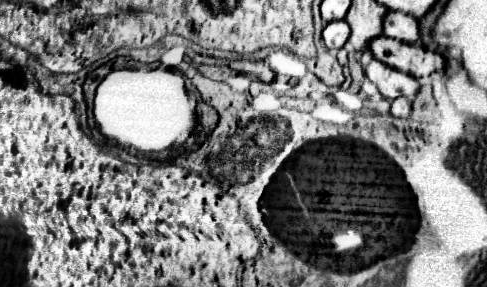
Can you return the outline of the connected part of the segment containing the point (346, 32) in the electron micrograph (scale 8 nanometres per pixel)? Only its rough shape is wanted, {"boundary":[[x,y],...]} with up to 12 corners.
{"boundary":[[344,20],[326,24],[322,32],[326,48],[340,50],[350,36]]}

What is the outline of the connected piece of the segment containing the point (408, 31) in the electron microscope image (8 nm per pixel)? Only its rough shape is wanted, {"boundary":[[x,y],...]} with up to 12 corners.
{"boundary":[[388,12],[384,36],[402,42],[420,40],[418,18]]}

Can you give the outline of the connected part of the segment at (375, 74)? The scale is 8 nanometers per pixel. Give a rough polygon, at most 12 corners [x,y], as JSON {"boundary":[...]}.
{"boundary":[[380,60],[366,66],[366,78],[388,100],[412,98],[414,76]]}

